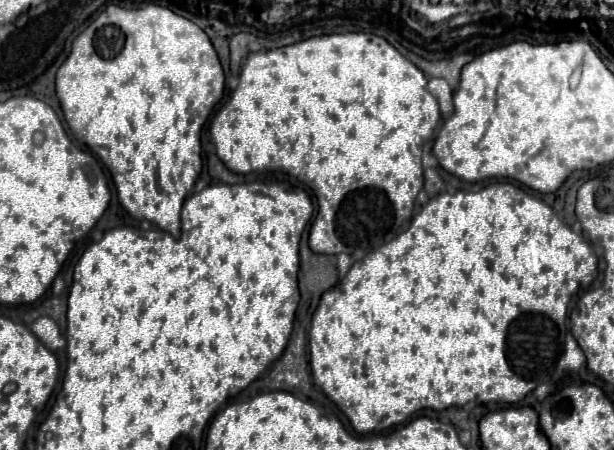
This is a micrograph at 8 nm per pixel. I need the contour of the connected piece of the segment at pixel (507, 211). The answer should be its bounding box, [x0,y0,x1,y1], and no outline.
[310,184,598,434]

